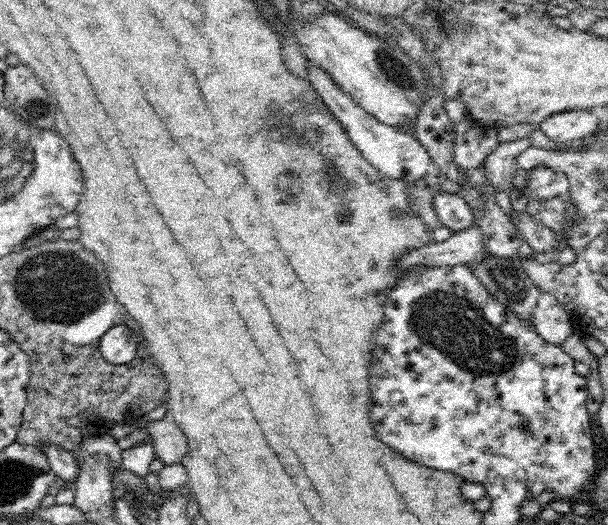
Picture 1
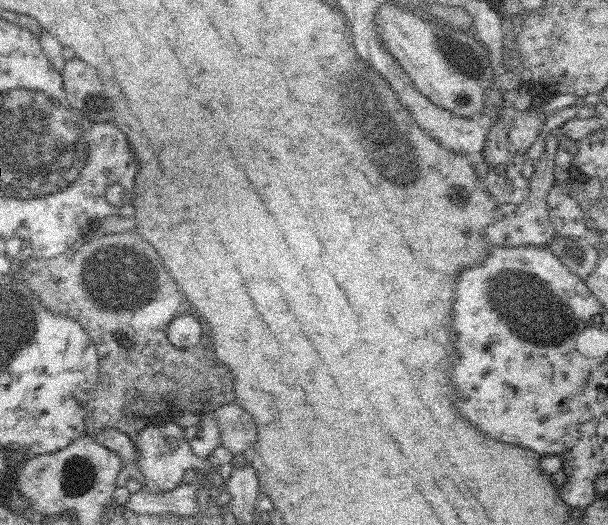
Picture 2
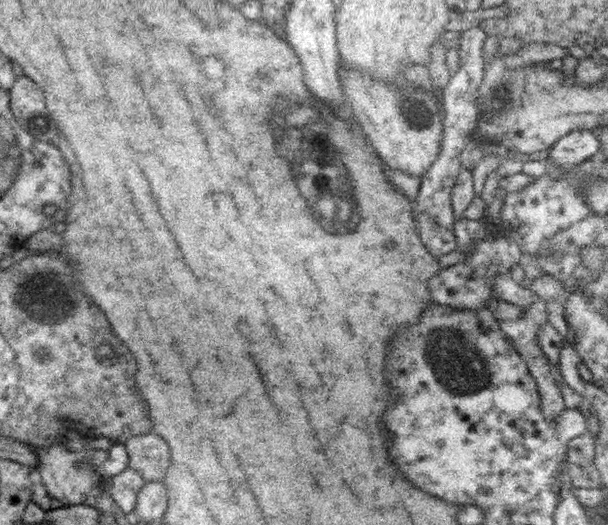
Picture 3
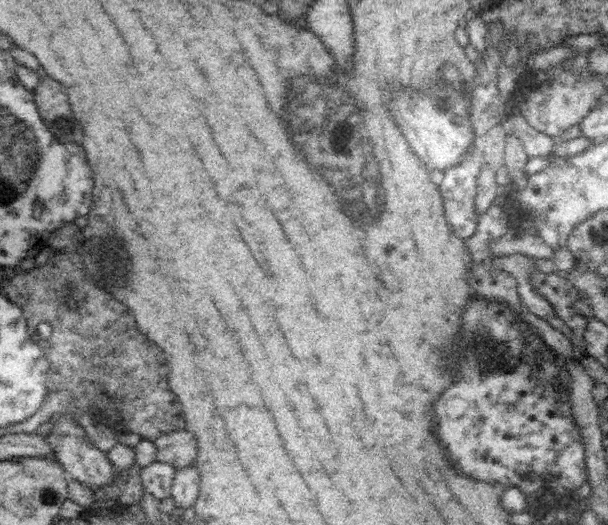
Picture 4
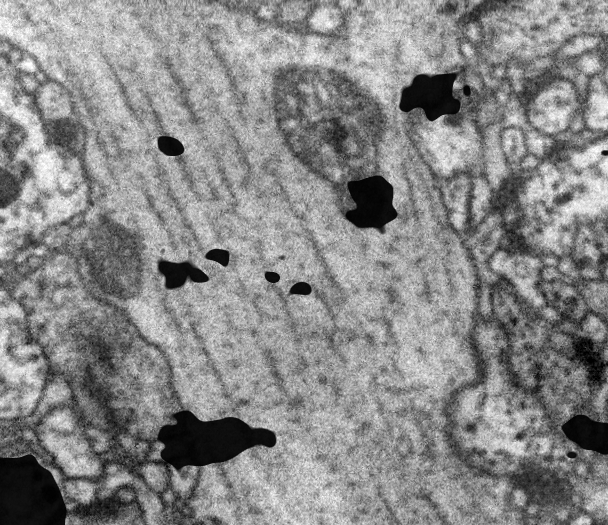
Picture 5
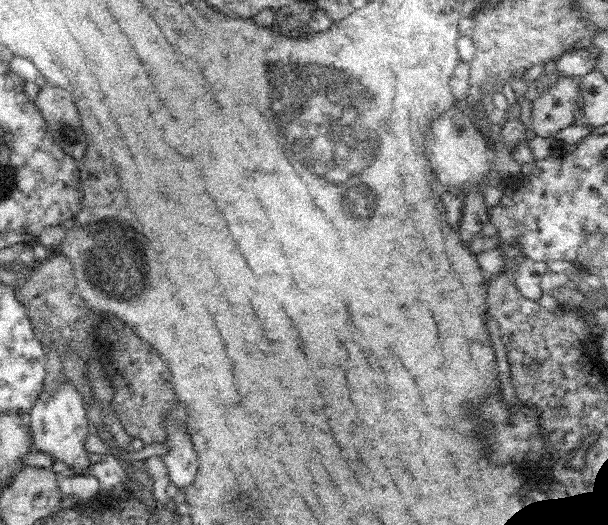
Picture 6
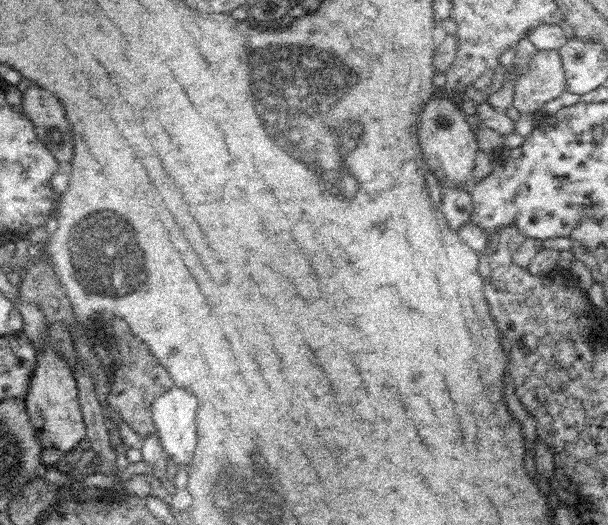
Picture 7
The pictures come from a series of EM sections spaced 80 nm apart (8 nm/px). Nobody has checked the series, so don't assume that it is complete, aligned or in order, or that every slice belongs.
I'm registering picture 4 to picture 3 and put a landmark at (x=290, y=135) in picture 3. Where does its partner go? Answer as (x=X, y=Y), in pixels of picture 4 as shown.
(x=314, y=125)

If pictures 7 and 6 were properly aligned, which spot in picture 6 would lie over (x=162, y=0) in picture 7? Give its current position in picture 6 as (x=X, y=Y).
(x=184, y=7)

